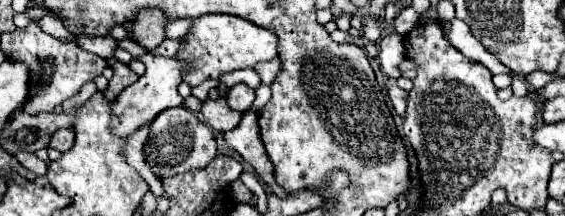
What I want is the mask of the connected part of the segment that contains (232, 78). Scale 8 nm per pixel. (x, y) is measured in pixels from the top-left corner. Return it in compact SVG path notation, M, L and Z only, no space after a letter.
M246 68L242 70L236 70L231 73L226 73L219 79L228 88L238 83L244 83L249 87L252 87L252 89L256 89L261 84L261 80L258 74L252 68Z

